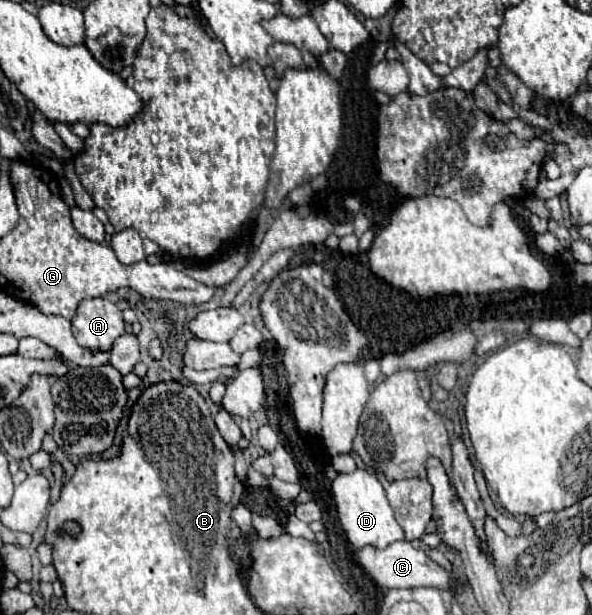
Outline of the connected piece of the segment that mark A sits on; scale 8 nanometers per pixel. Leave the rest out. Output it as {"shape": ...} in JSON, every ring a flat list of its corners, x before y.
{"shape":[[105,298,83,300,71,324,77,342,91,350,109,350,125,332,121,310]]}

